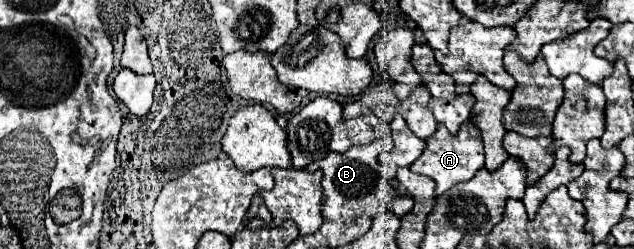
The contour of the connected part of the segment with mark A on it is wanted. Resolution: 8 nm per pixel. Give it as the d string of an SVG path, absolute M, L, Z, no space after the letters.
M464 122L456 134L450 134L444 124L438 124L438 130L426 140L426 144L428 146L420 154L420 158L410 166L410 170L436 180L436 196L444 194L458 182L470 180L476 170L484 166L484 142L480 136L480 128L476 128L476 124L472 122Z

